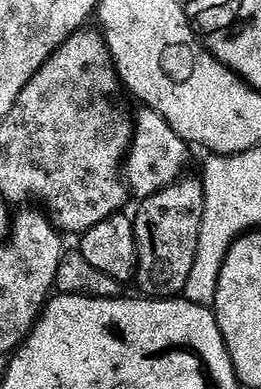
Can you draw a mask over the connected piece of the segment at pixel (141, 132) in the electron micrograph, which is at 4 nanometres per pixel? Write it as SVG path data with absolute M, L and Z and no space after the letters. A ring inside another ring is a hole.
M144 107L139 111L141 113L134 117L132 143L122 166L122 176L129 194L133 198L143 199L171 185L185 172L184 164L188 161L189 146L172 130L168 120L155 113L151 107Z

